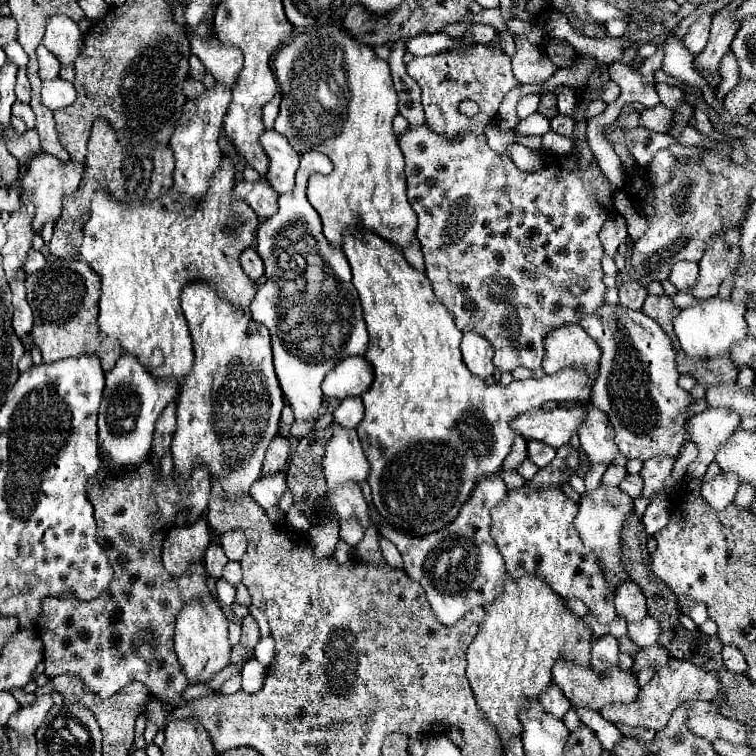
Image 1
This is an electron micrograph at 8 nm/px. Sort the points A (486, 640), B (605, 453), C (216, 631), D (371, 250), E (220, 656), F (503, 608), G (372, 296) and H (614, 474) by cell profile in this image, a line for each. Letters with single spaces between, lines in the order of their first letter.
A F
B
C E
D G
H

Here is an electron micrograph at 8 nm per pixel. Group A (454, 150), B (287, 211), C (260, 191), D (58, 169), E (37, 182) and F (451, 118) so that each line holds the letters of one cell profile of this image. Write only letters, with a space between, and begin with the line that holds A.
A
B
C
D E
F

